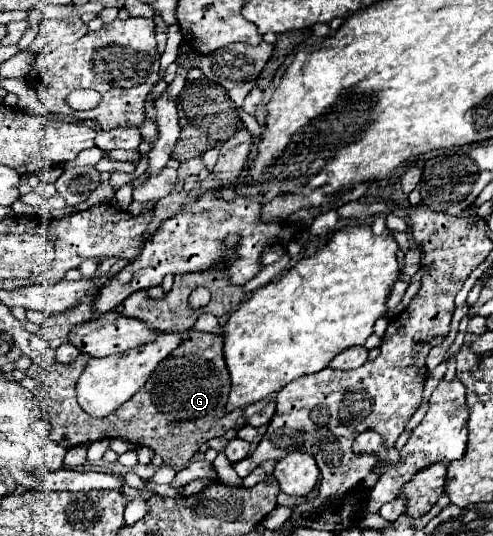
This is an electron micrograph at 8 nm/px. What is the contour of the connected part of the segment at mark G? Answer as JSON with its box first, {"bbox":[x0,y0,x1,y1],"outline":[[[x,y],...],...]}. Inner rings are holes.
{"bbox":[34,334,246,466],"outline":[[[206,334],[206,338],[214,342],[200,342],[200,362],[192,366],[178,366],[170,360],[164,360],[162,366],[158,366],[152,378],[146,382],[144,390],[136,392],[124,406],[120,406],[120,410],[112,412],[106,418],[90,418],[80,410],[76,402],[76,370],[66,370],[64,364],[52,366],[50,370],[46,370],[46,376],[42,376],[42,382],[34,390],[34,396],[42,406],[42,418],[52,428],[52,440],[64,448],[72,448],[104,438],[124,438],[136,446],[140,444],[152,448],[164,458],[164,464],[168,466],[188,466],[200,444],[224,436],[230,426],[236,426],[236,430],[240,430],[246,424],[244,420],[240,422],[240,418],[236,420],[236,424],[218,424],[220,418],[228,414],[224,406],[230,392],[230,378],[224,362],[222,336]]]}

